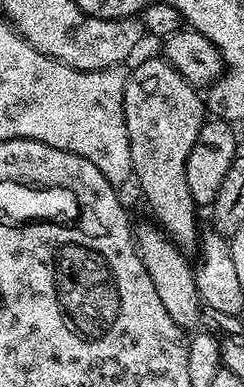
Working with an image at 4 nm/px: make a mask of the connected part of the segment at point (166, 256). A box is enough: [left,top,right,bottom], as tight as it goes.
[136,224,204,331]

